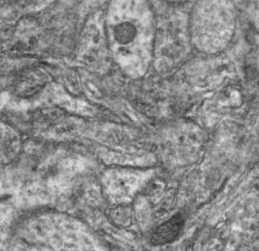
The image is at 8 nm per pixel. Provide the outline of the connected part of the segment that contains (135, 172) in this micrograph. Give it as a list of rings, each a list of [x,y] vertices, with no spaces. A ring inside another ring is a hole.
[[[160,165],[149,168],[124,166],[103,167],[97,176],[107,201],[107,208],[132,205],[137,194],[144,192],[154,178],[167,179]]]

